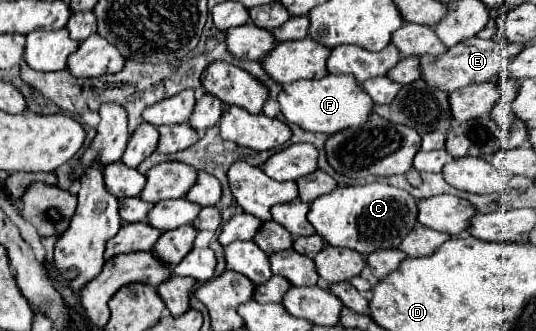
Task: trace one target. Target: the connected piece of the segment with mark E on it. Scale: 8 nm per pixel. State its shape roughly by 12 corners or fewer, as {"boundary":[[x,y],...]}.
{"boundary":[[474,36],[420,56],[428,86],[454,92],[500,72],[498,42]]}

